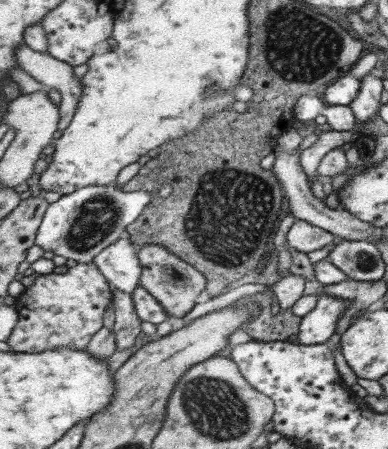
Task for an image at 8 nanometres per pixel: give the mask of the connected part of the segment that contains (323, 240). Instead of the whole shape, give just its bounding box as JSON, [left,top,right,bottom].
[286,220,337,252]

